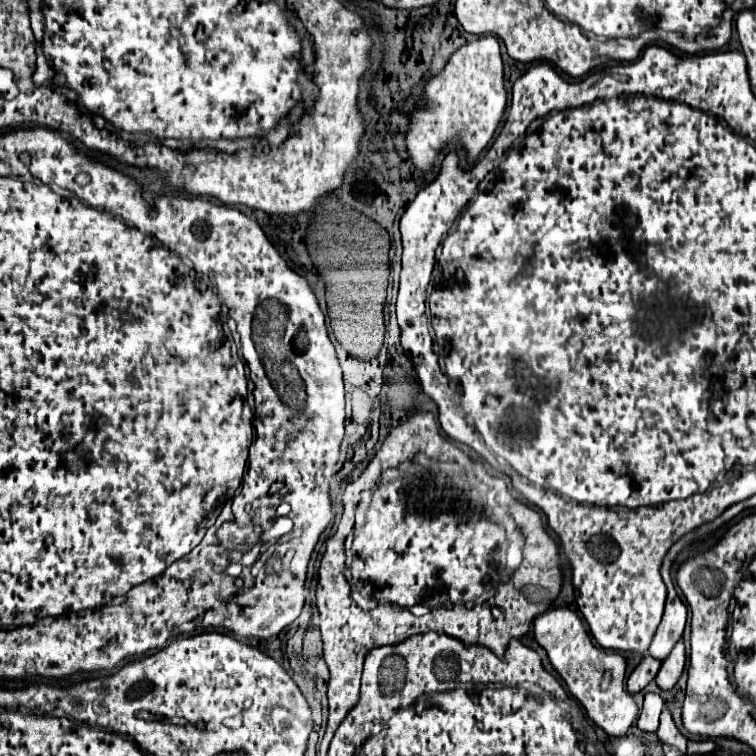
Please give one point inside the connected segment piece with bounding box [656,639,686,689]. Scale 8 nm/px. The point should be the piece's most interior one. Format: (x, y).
(672, 666)

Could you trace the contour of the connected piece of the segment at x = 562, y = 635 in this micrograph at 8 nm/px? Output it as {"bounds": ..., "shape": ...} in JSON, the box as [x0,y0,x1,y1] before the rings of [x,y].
{"bounds":[534,607,638,737],"shape":[[[552,607],[548,611],[544,611],[542,615],[538,615],[534,619],[534,639],[540,647],[546,649],[548,657],[550,657],[550,663],[552,667],[558,671],[558,675],[566,681],[570,693],[584,705],[588,717],[598,725],[602,727],[608,735],[614,735],[614,737],[620,737],[628,731],[628,727],[636,721],[638,717],[638,707],[634,703],[634,697],[628,693],[626,689],[626,659],[616,653],[616,651],[606,651],[606,649],[600,649],[592,643],[588,631],[584,629],[580,617],[568,609],[568,607]]]}

